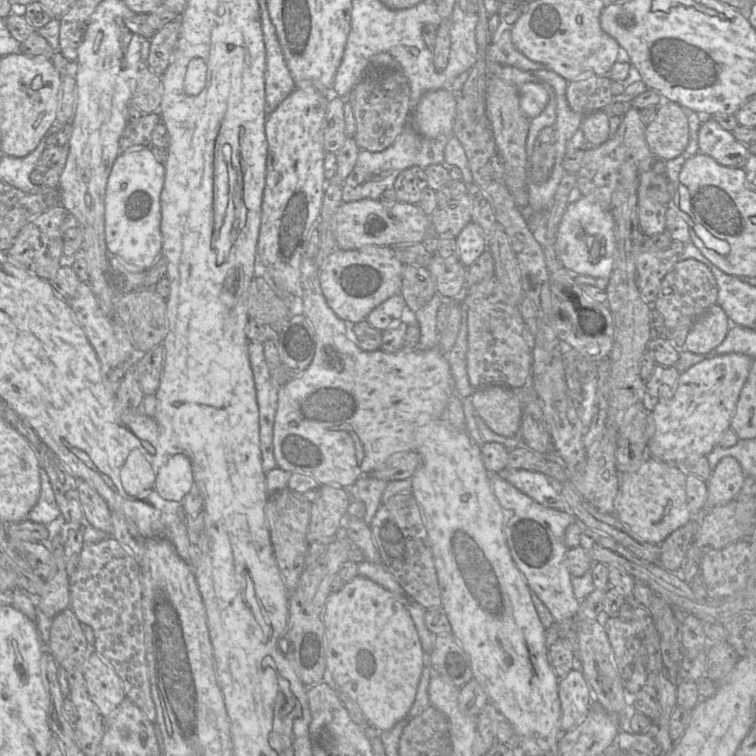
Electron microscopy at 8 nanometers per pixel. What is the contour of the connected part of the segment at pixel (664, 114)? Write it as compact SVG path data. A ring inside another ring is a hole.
M662 101L655 118L646 125L645 139L657 159L680 156L689 143L687 110L676 102Z

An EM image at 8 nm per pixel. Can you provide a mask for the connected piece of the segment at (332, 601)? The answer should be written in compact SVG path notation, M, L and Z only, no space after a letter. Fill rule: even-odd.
M357 575L336 593L331 593L324 607L325 660L335 687L352 698L369 725L379 732L391 729L411 709L426 663L414 622L398 598L372 580Z

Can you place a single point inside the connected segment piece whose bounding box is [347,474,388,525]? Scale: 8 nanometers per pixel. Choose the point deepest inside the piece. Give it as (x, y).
(369, 490)

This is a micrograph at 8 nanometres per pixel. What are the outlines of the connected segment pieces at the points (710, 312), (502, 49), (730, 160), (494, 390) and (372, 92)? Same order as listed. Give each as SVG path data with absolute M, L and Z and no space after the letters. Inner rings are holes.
M715 303L695 321L683 348L695 354L709 353L722 343L731 325L723 309Z
M502 20L487 47L486 62L496 62L528 72L549 69L545 64L528 59L514 46L511 37L512 27L513 25Z
M704 117L701 123L698 145L699 153L727 167L743 168L749 156L748 146L710 117Z
M501 385L486 386L470 396L477 413L490 430L503 437L512 437L520 429L522 403L519 390Z
M369 67L361 80L354 86L351 93L345 99L351 103L353 108L354 117L356 119L354 139L360 149L380 152L388 148L398 138L410 121L410 92L408 79L400 68L396 70L385 70Z

